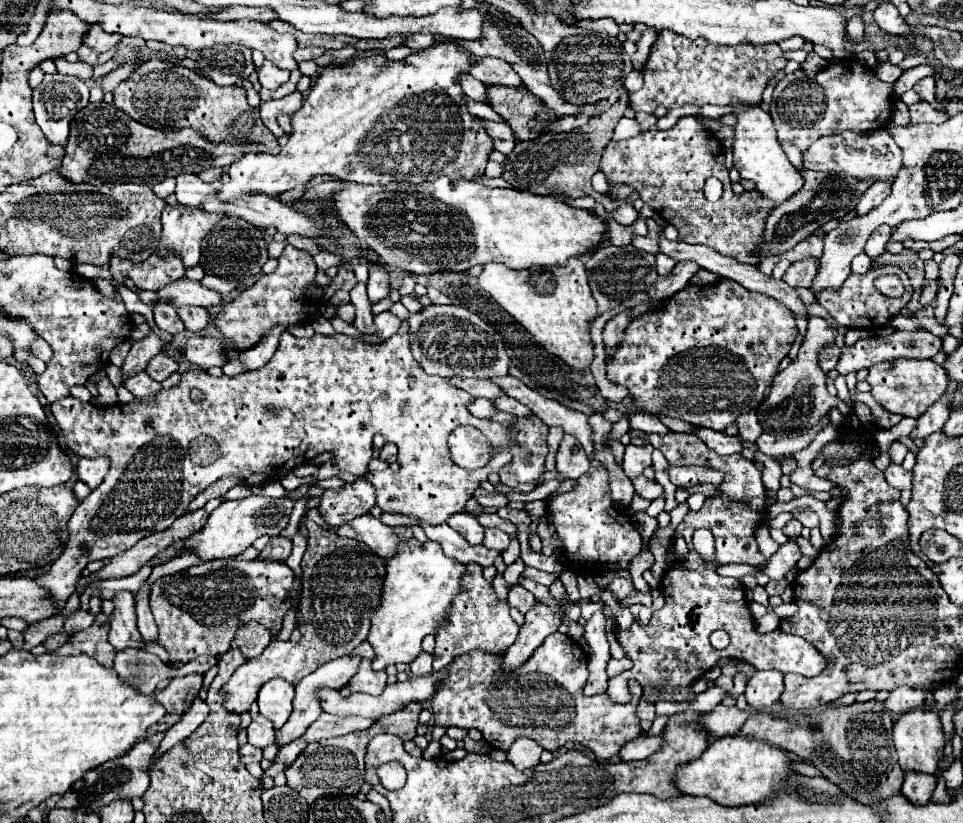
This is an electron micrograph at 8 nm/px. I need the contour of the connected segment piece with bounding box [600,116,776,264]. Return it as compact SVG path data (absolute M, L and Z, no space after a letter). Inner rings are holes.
M682 116L676 126L664 132L650 128L634 138L610 142L602 152L600 168L610 184L624 182L634 186L640 198L678 230L678 240L714 248L724 256L740 254L736 260L744 264L758 262L752 254L762 240L766 214L776 204L762 198L757 190L741 195L732 192L724 166L724 150L718 138L696 116ZM710 176L716 176L724 184L724 194L718 202L708 202L704 196L704 182Z

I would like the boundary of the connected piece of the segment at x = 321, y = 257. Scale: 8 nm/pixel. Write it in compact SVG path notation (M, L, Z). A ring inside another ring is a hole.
M320 252L320 254L314 256L314 262L318 266L340 266L342 258L336 256L336 254L330 254L330 252Z

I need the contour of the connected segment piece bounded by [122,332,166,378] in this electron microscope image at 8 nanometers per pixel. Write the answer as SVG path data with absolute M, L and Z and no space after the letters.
M150 332L146 338L136 340L132 344L132 350L130 350L124 366L122 366L122 376L128 378L128 376L132 376L136 372L146 370L150 358L156 356L158 352L162 352L164 346L166 346L166 342L156 332Z

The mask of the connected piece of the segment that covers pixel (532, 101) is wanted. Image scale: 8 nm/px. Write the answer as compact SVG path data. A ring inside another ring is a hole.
M490 86L488 98L492 108L508 122L518 140L534 140L540 136L544 126L532 126L532 118L544 108L542 100L522 88Z

